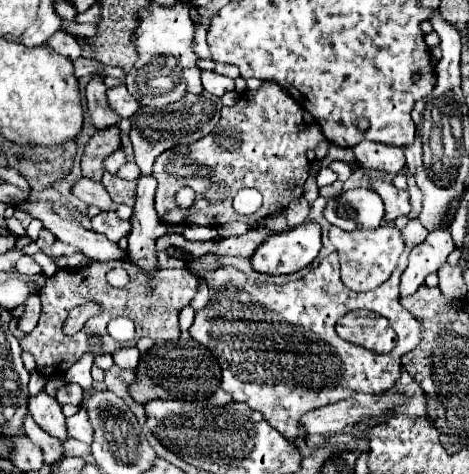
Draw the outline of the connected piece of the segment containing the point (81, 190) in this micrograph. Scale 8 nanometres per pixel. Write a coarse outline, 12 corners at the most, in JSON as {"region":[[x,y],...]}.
{"region":[[82,177],[74,193],[86,205],[110,211],[112,199],[102,183]]}

